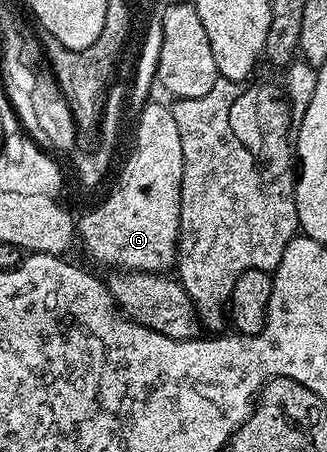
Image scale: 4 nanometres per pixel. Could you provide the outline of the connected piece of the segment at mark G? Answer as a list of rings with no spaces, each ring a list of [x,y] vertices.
[[[147,102],[138,109],[139,121],[135,124],[135,149],[123,168],[123,177],[108,200],[103,200],[92,212],[87,212],[77,220],[77,236],[87,247],[87,252],[99,264],[108,264],[111,270],[129,272],[154,272],[163,274],[167,267],[177,260],[179,246],[179,219],[181,218],[181,182],[183,181],[183,155],[181,154],[181,134],[173,114],[165,103]]]

